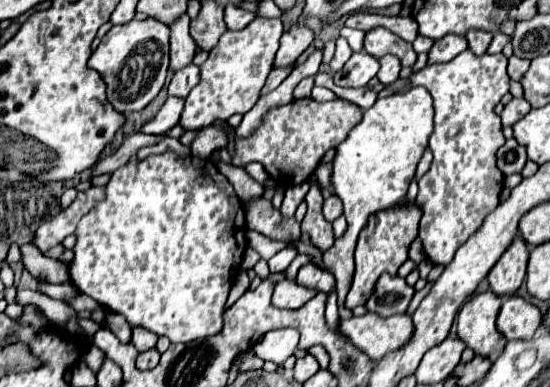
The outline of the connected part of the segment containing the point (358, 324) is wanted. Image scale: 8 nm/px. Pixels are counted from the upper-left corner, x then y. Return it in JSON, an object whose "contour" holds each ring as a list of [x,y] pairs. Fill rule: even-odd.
{"contour":[[[366,313],[364,317],[342,321],[340,331],[348,335],[362,353],[378,363],[412,339],[414,325],[410,315],[393,315],[384,319],[376,313]]]}

